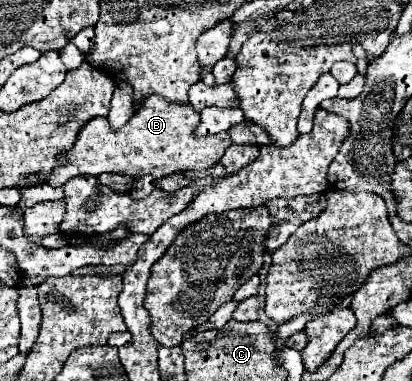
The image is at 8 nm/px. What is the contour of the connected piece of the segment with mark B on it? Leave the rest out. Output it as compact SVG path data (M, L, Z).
M150 95L142 99L132 119L120 127L112 129L106 117L90 119L80 131L74 147L66 153L67 162L58 165L48 179L48 185L62 187L68 179L79 175L100 175L100 173L120 173L134 179L152 175L162 179L178 171L208 169L220 161L224 151L232 145L228 133L196 137L194 131L200 123L200 115L190 103L170 103L160 95Z

